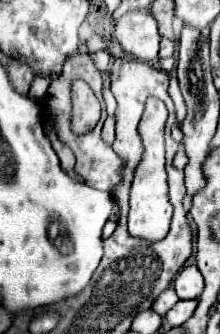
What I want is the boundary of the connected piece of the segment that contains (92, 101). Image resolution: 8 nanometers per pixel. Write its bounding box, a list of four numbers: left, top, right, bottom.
[72,80,100,134]

